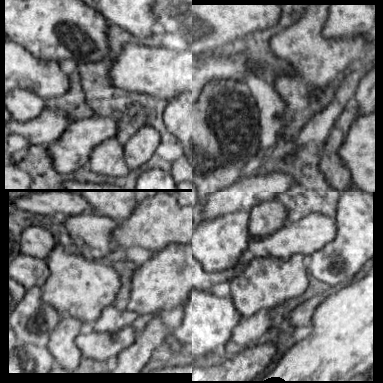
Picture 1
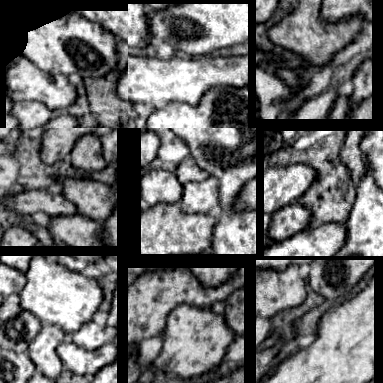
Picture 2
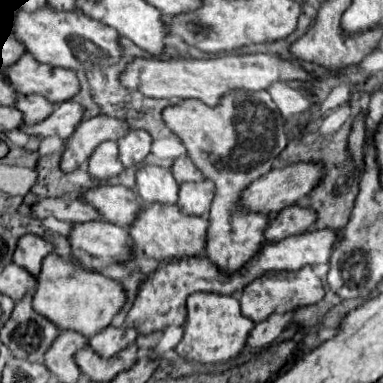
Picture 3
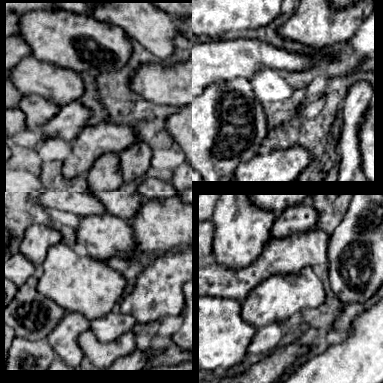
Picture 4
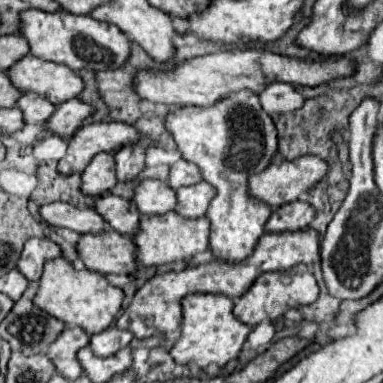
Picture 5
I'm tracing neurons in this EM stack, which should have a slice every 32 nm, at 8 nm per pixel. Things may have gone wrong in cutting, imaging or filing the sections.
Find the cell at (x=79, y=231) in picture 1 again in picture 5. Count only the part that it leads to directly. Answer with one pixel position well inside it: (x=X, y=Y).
(x=107, y=252)

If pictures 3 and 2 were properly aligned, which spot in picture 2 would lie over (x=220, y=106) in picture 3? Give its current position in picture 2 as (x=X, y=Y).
(x=204, y=108)

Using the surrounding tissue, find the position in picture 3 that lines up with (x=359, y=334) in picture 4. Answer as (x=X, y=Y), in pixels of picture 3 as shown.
(x=357, y=331)

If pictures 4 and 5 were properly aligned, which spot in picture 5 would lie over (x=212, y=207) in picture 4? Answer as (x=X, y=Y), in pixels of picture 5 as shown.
(x=205, y=204)

